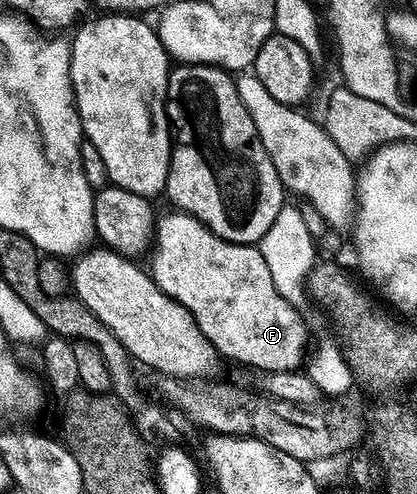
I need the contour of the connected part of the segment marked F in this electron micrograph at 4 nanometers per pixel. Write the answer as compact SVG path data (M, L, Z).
M169 210L162 220L160 217L156 221L152 256L151 275L154 282L190 312L218 357L238 360L249 368L258 368L264 374L296 372L306 363L305 343L309 340L309 332L297 313L298 309L287 298L283 298L279 290L275 290L275 282L271 282L271 270L267 270L267 262L263 262L260 247L227 242L210 232L193 216Z

